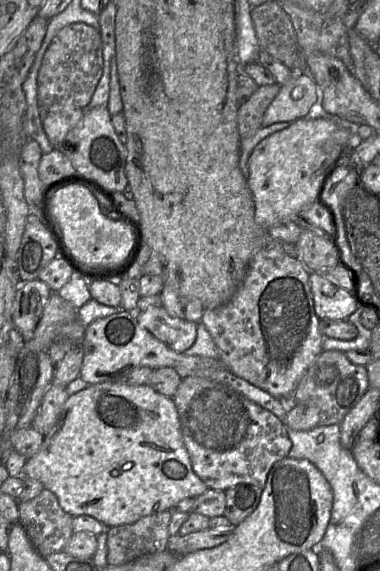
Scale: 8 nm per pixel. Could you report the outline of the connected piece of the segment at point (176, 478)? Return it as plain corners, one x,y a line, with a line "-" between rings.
112,381
89,385
67,398
55,426
44,436
41,448
27,459
23,475
40,481
44,489
54,493
59,505
67,514
72,517
90,516
101,522
106,528
132,524
142,517
167,511
183,499
196,498
209,489
192,469
190,456
182,439
180,419
173,399
156,392
146,384
128,386

